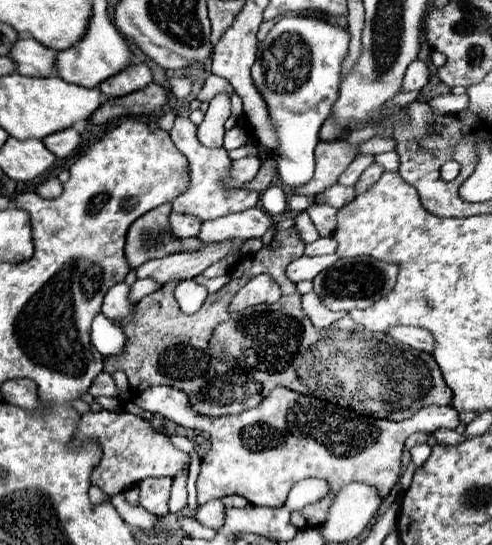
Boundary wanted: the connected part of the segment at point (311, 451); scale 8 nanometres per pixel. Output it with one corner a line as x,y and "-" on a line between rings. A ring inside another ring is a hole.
150,387
142,391
134,403
144,411
158,413
182,427
196,429
210,437
210,449
200,461
196,483
200,505
226,495
242,495
254,505
282,507
288,491
300,479
328,479
332,485
330,497
292,513
292,525
298,529
322,525
334,495
350,481
368,483
376,487
380,495
388,497
392,487
398,483
404,441
416,431
432,433
440,427
456,429
460,423
460,413
452,405
430,405
420,409
414,417
394,423
388,419
358,415
350,409
342,409
334,403
302,395
286,387
274,387
258,407
226,417
198,415
190,409
188,397
174,387

